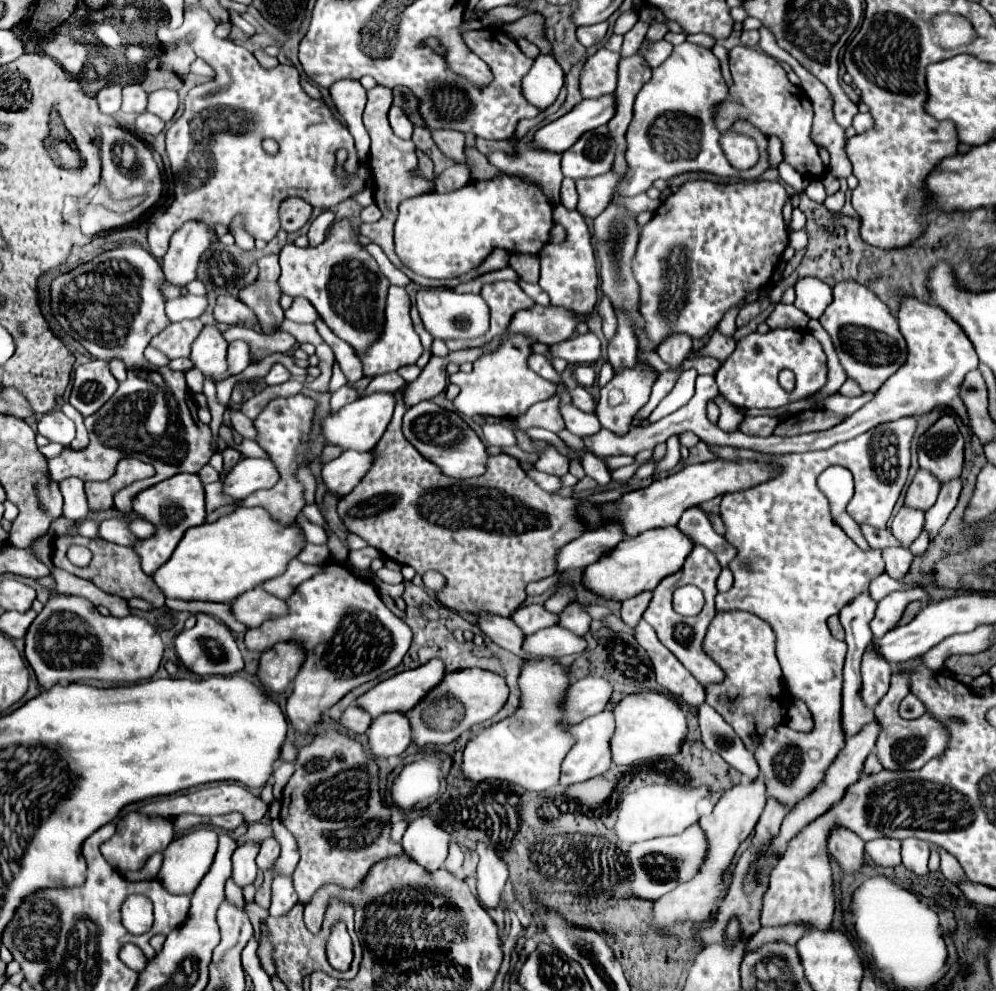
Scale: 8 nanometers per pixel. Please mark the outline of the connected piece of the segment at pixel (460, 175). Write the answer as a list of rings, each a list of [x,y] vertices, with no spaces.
[[[455,164],[437,176],[435,190],[437,192],[451,192],[451,190],[463,188],[469,182],[471,182],[471,172],[469,172],[467,164]]]

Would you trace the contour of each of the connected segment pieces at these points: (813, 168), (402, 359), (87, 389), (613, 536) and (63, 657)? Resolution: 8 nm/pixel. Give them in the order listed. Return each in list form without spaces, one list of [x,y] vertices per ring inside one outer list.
[[[743,44],[729,50],[729,66],[733,84],[729,86],[729,96],[715,108],[713,118],[717,130],[727,134],[733,122],[745,120],[767,138],[777,136],[783,142],[783,160],[791,164],[803,178],[821,180],[827,168],[823,166],[817,154],[817,146],[811,140],[813,106],[807,94],[787,80],[787,72],[775,58],[771,58],[765,52],[747,48]]]
[[[389,286],[383,330],[381,330],[379,338],[373,344],[369,344],[369,350],[361,356],[365,376],[377,376],[377,374],[383,374],[383,372],[393,372],[393,370],[407,366],[407,364],[415,364],[419,360],[419,356],[423,354],[419,334],[415,332],[411,318],[409,318],[409,308],[411,308],[411,302],[409,302],[405,288]]]
[[[91,360],[77,366],[71,390],[71,404],[83,414],[95,414],[117,390],[117,380],[109,372],[107,362]]]
[[[607,526],[607,530],[591,530],[591,534],[581,534],[557,552],[557,570],[565,572],[571,568],[585,568],[605,552],[613,550],[621,540],[623,534],[619,534],[615,526]]]
[[[50,578],[36,581],[51,592],[51,600],[45,604],[45,620],[33,620],[25,636],[25,658],[37,674],[37,680],[43,688],[51,688],[57,682],[79,682],[79,680],[103,680],[103,682],[137,682],[151,678],[163,656],[163,642],[155,628],[139,616],[101,616],[97,608],[77,596],[57,596],[56,583]]]

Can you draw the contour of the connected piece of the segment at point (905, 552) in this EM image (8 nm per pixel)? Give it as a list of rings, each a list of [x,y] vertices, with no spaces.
[[[895,546],[895,548],[883,548],[881,556],[885,560],[885,570],[891,578],[901,580],[905,576],[905,572],[909,570],[909,564],[913,560],[913,554],[909,548],[903,546]]]

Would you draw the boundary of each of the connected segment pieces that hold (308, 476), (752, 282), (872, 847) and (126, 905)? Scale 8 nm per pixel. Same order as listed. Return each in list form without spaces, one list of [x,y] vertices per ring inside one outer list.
[[[300,467],[297,471],[296,478],[304,487],[304,498],[306,504],[312,504],[315,501],[317,483],[310,467]]]
[[[687,180],[655,210],[653,218],[641,228],[637,252],[631,262],[633,276],[639,284],[639,312],[645,320],[645,334],[655,346],[671,334],[689,334],[693,340],[707,336],[715,330],[727,310],[733,306],[747,306],[745,298],[771,280],[789,242],[781,216],[785,202],[787,190],[771,180],[735,184]]]
[[[877,838],[865,844],[865,852],[873,860],[873,864],[881,868],[895,868],[901,864],[899,848],[901,844],[895,842],[893,838]]]
[[[131,894],[121,906],[123,926],[133,934],[143,934],[153,924],[153,904],[147,896]]]

